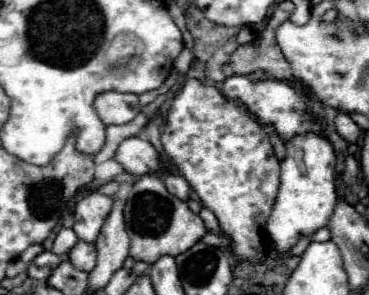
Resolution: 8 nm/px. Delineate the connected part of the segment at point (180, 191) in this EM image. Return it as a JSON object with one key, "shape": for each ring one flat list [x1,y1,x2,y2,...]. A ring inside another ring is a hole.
{"shape":[[166,175,164,177,164,185,170,193,174,193,174,197,182,199,182,201,188,201,190,199,190,185,184,177,180,175]]}

